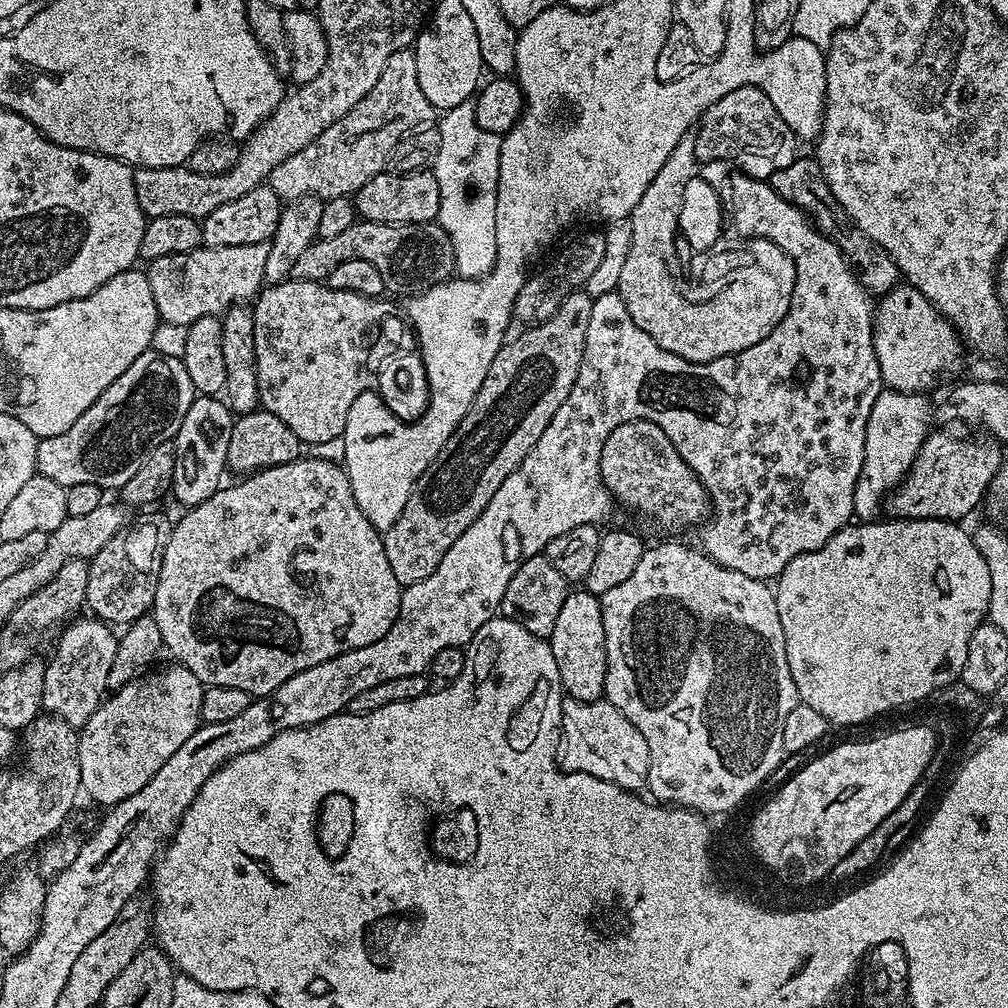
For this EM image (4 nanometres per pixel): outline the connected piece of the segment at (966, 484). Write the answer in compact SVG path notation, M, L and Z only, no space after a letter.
M929 431L924 439L924 445L918 450L918 454L912 463L912 469L905 476L893 492L888 493L887 500L882 508L889 517L897 520L950 520L963 521L963 516L968 516L988 495L988 488L992 485L992 479L996 471L1000 469L1002 457L1000 457L1001 445L991 438L984 440L967 440L964 436L955 436L952 432Z

